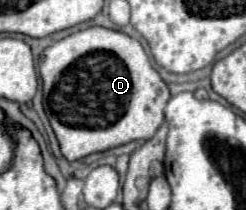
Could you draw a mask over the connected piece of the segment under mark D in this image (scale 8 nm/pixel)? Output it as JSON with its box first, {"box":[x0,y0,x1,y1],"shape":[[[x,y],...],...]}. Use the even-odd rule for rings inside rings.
{"box":[40,27,170,161],"shape":[[[88,27],[88,29],[82,29],[82,31],[76,31],[56,43],[52,43],[50,47],[44,49],[44,55],[40,59],[40,77],[42,77],[42,85],[44,85],[44,109],[46,109],[46,115],[50,119],[50,125],[56,133],[56,139],[60,143],[60,151],[62,155],[68,159],[68,161],[78,161],[78,159],[84,159],[92,153],[100,153],[100,151],[108,151],[108,149],[114,149],[114,147],[120,147],[120,145],[126,145],[130,141],[146,141],[150,137],[154,137],[154,131],[158,131],[158,127],[164,123],[164,107],[170,99],[170,89],[168,85],[162,81],[162,77],[158,75],[158,71],[150,65],[148,61],[148,55],[144,53],[142,45],[122,33],[122,31],[114,31],[114,29],[104,29],[104,27]]]}

